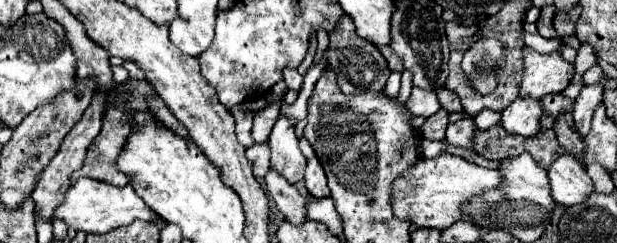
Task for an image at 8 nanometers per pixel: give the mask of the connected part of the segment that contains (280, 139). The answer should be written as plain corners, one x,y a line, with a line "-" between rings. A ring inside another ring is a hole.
279,116
267,142
271,148
271,168
281,174
289,184
299,182
303,178
307,160
299,150
299,142
295,136
295,120

